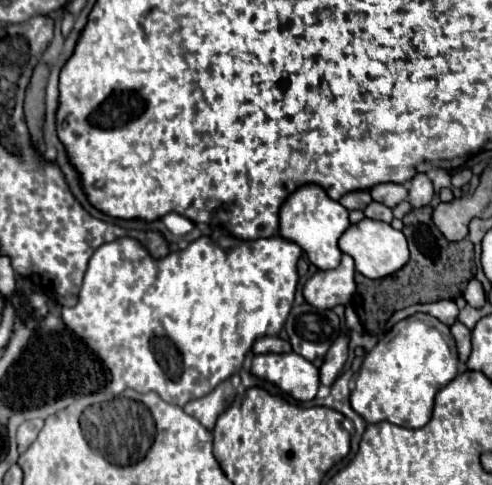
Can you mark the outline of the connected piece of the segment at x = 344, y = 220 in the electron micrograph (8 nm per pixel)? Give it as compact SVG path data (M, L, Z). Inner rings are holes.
M305 185L299 187L281 207L281 225L279 225L279 235L297 243L309 257L313 265L319 269L333 269L341 261L341 249L337 245L339 237L343 231L351 225L349 223L349 211L341 207L339 201L329 199L329 195L317 187L317 185Z

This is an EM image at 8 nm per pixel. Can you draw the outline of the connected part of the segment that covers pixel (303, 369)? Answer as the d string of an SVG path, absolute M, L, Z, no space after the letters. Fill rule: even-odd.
M297 353L255 355L251 373L275 383L297 401L313 401L319 389L319 369Z

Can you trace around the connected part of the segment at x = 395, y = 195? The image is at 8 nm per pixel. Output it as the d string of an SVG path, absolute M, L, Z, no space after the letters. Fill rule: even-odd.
M379 183L369 193L371 193L371 197L375 201L379 201L379 203L383 203L387 207L395 207L397 203L405 201L407 195L409 195L407 187L401 185L401 183Z

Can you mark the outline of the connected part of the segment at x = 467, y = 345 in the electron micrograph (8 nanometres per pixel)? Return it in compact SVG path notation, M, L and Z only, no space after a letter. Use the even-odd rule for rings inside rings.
M455 321L451 325L451 333L457 341L457 351L459 351L459 359L465 363L469 353L471 353L471 331L461 323L461 321Z

